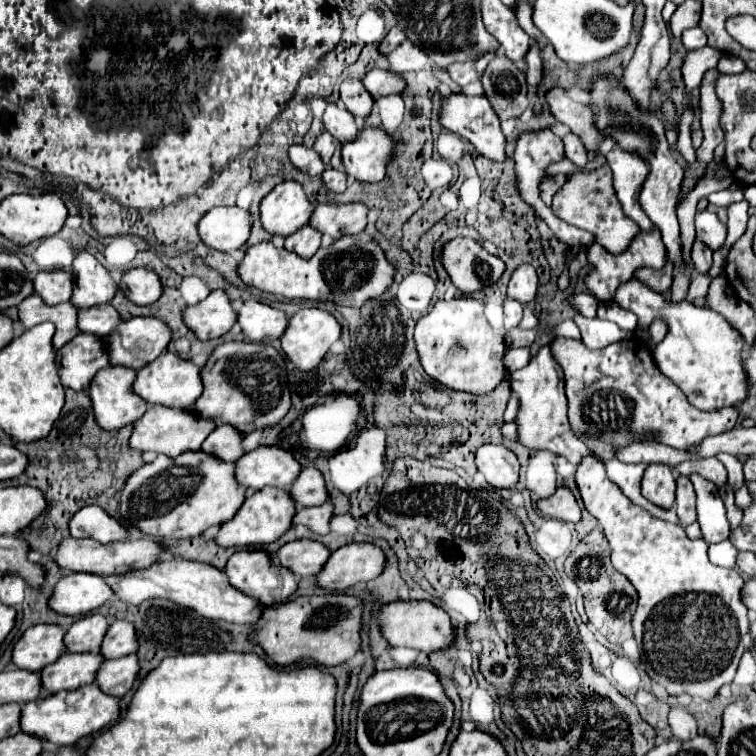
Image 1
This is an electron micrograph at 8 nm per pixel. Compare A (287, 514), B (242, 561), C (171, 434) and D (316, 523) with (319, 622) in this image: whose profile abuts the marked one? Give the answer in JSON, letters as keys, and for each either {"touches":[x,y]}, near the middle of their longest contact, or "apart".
{"A":"apart","B":{"touches":[276,603]},"C":"apart","D":"apart"}

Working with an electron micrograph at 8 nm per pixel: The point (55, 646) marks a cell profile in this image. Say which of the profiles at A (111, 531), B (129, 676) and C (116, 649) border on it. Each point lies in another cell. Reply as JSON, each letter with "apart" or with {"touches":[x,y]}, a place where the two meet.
{"A":"apart","B":"apart","C":"apart"}

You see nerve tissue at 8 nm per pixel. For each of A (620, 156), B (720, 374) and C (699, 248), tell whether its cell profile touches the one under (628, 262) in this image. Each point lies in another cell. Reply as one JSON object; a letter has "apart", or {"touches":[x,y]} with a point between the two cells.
{"A":{"touches":[647,229]},"B":{"touches":[619,284]},"C":"apart"}

